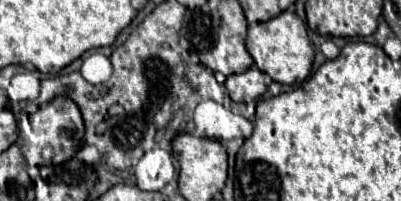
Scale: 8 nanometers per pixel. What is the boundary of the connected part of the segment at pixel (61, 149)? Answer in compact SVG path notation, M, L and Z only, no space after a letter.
M56 96L46 106L42 106L36 114L30 114L30 128L32 128L32 138L24 138L24 144L20 146L28 166L44 166L44 158L40 154L44 146L52 146L56 152L52 164L62 164L74 158L78 148L84 144L84 120L80 108L68 96Z

